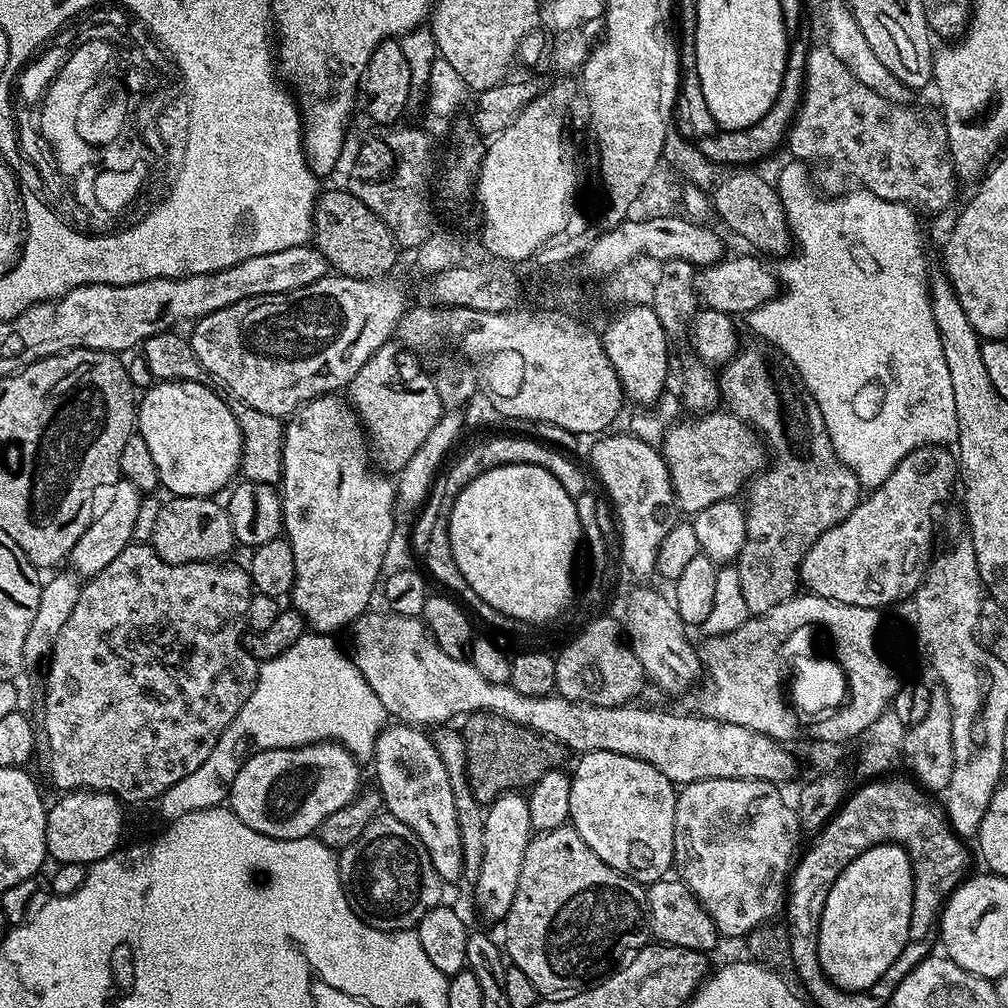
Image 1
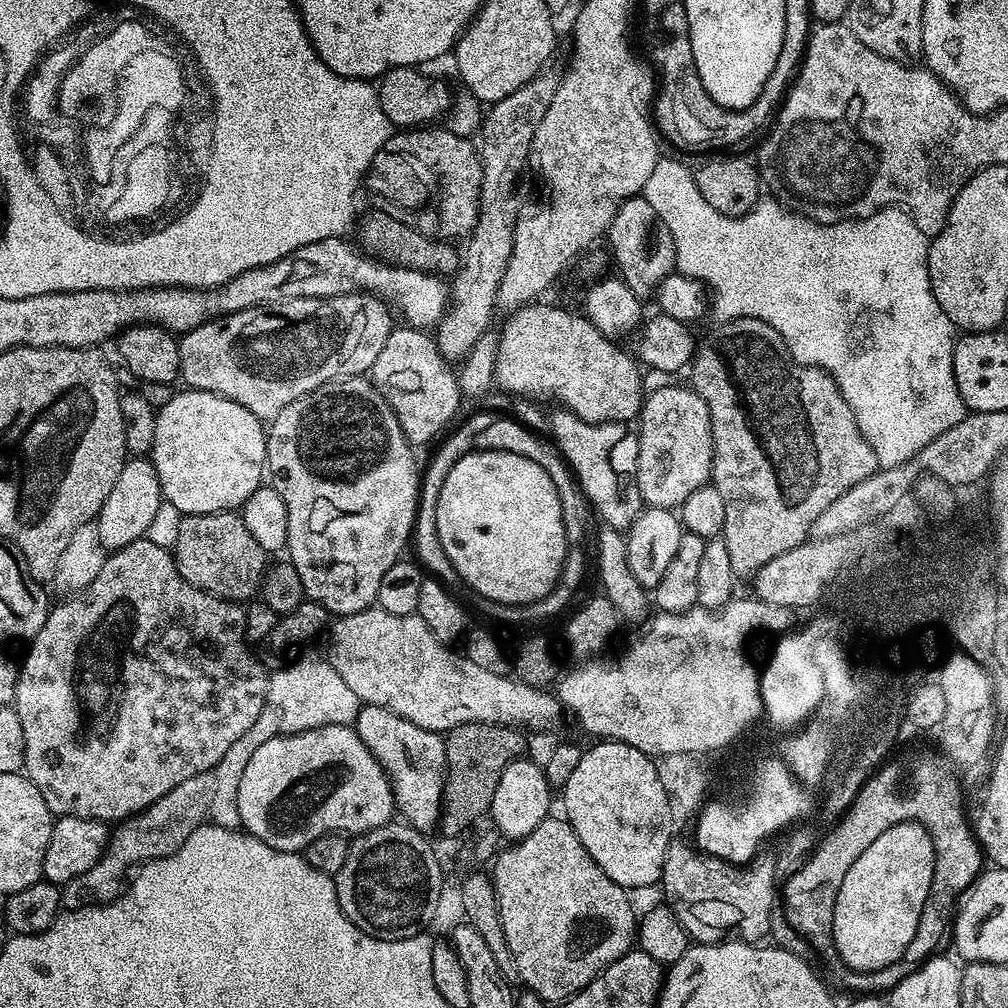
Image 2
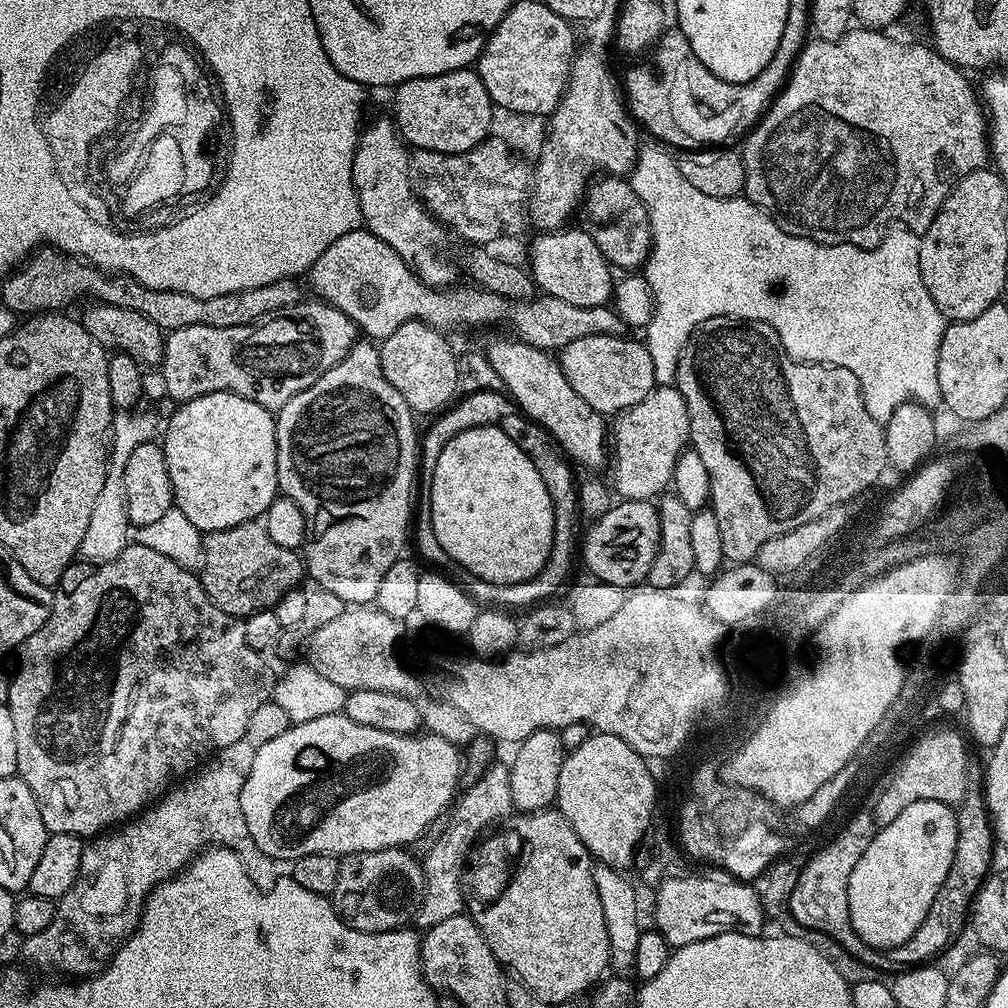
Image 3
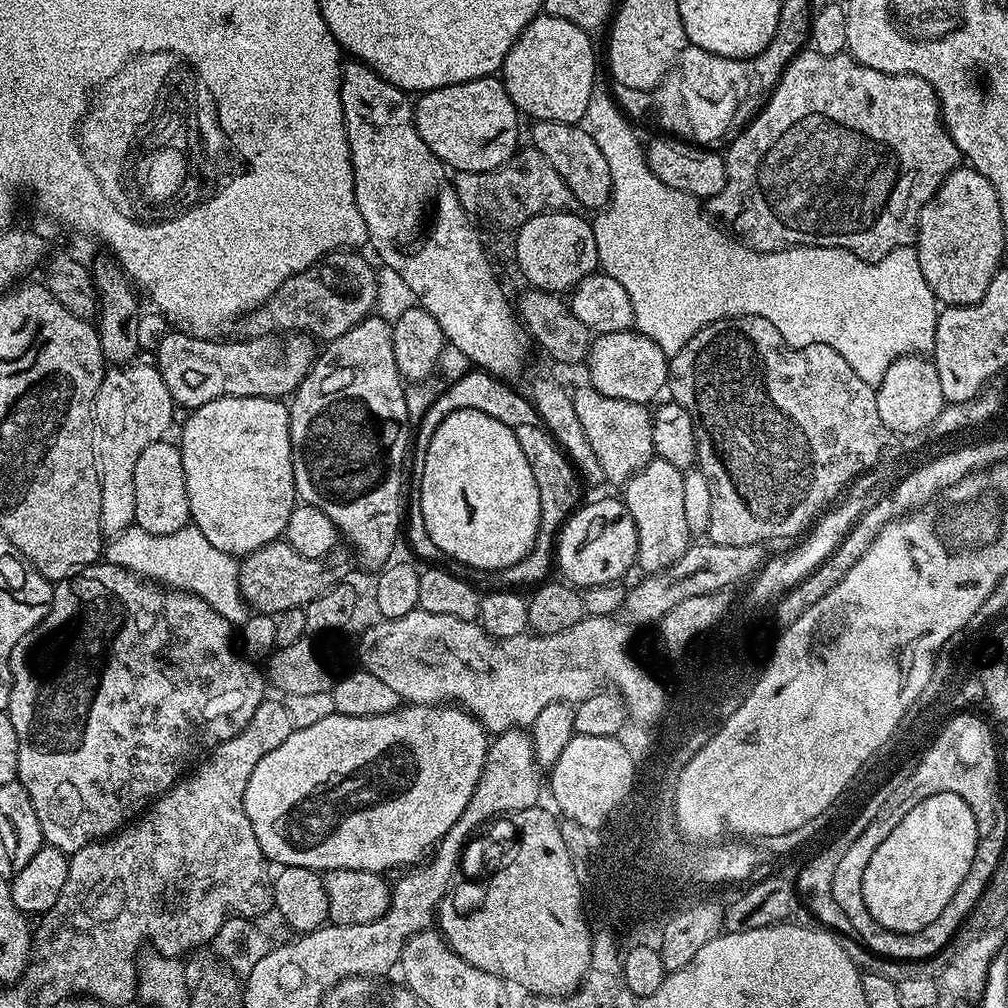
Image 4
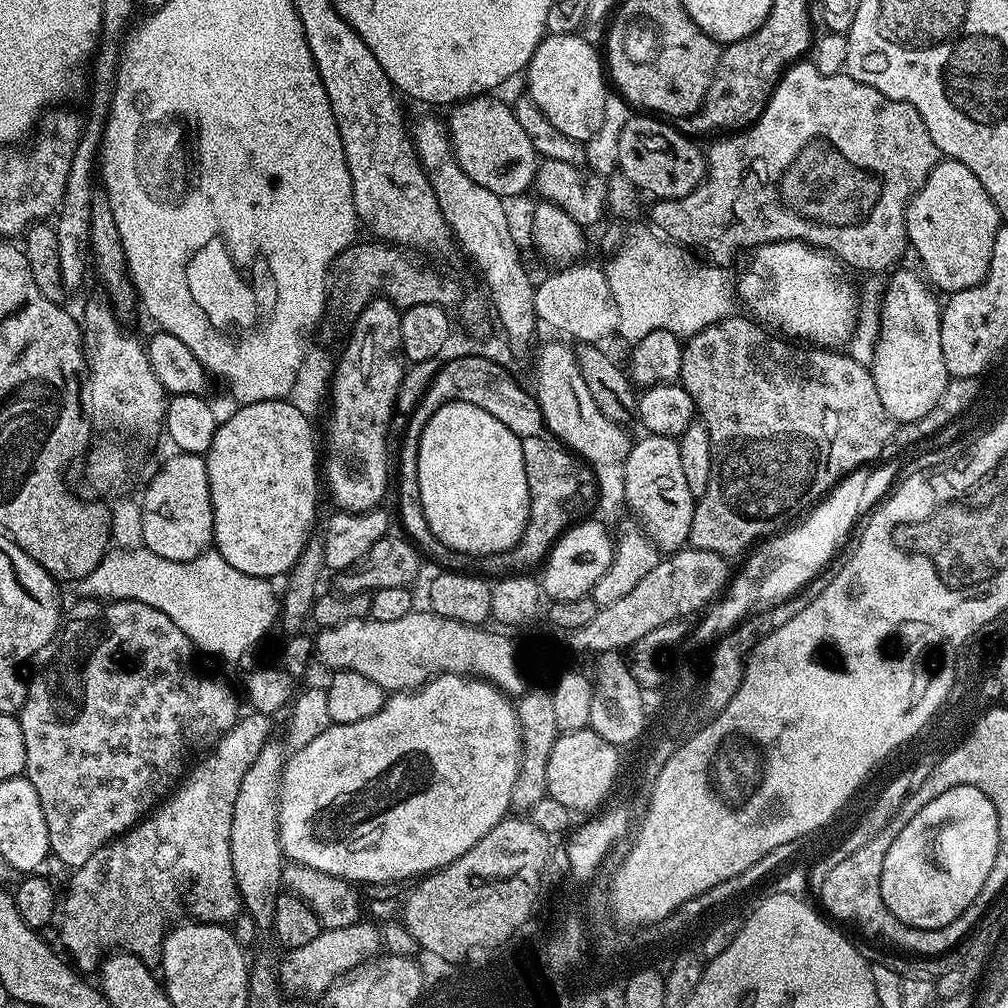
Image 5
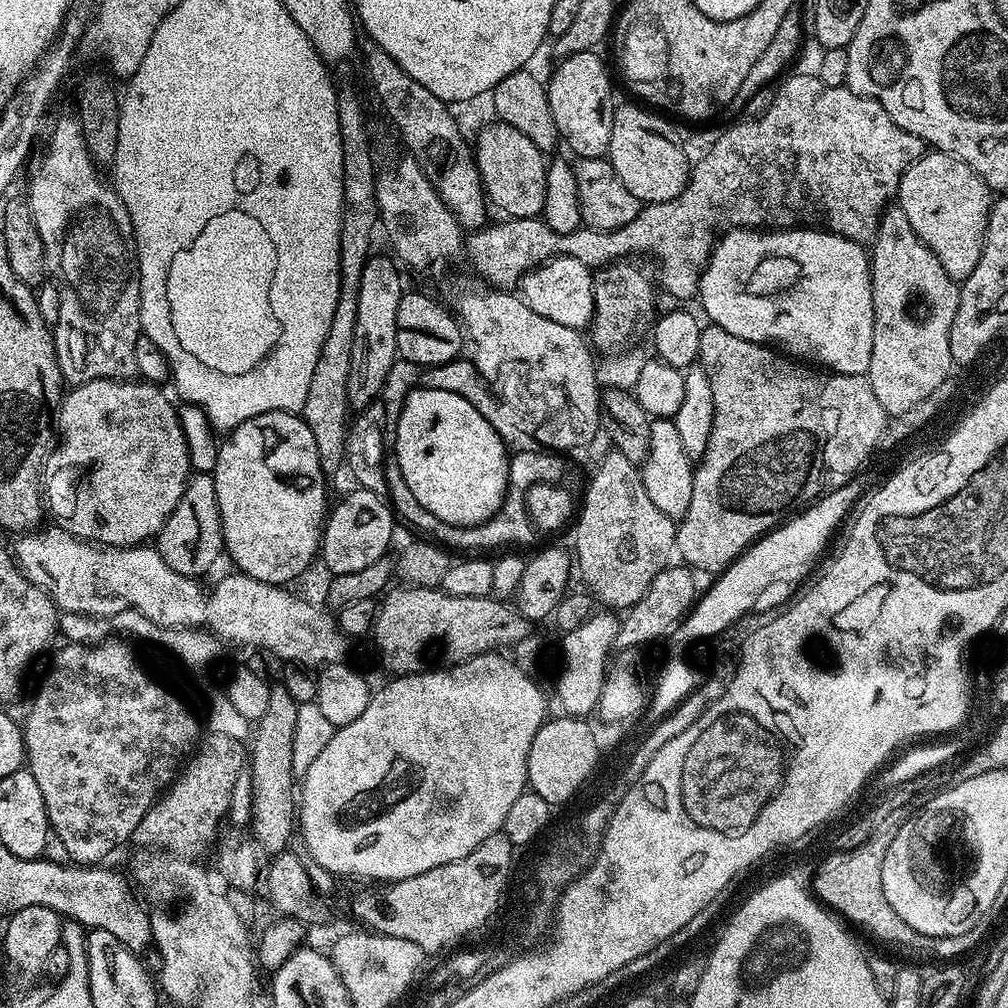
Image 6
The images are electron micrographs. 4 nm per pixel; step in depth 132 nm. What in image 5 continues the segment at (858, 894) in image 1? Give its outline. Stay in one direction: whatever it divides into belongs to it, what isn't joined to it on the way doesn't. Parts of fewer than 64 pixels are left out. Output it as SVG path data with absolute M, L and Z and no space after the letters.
M954 786L946 794L938 794L934 802L926 802L902 826L902 834L888 844L886 862L882 862L880 871L880 893L894 918L905 923L909 930L917 928L937 928L946 926L968 900L974 902L978 892L990 875L990 866L994 866L994 854L998 854L1000 845L1000 827L994 802L982 790L974 786Z

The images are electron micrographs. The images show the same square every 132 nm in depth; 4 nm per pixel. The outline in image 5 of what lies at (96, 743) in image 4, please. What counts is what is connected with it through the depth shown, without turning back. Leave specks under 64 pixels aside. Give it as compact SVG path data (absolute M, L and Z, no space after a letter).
M80 598L75 602L77 604L69 612L67 609L56 636L32 657L30 661L32 677L29 675L26 680L28 697L24 699L24 704L18 713L22 738L26 738L24 770L34 790L38 790L38 802L46 818L48 846L51 855L57 856L68 870L80 868L82 862L88 861L103 844L115 840L133 824L140 823L145 814L151 813L169 795L173 785L185 775L189 767L188 759L199 748L207 749L215 745L216 741L236 724L238 713L241 711L235 694L222 681L199 676L188 665L188 655L194 652L194 645L185 632L178 630L178 626L174 626L169 616L162 614L162 610L154 606L146 606L137 600L113 600L103 604L96 598Z

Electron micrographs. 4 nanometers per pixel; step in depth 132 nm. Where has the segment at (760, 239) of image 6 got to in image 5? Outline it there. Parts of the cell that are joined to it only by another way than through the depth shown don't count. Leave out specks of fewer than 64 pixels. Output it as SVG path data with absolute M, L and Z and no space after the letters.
M783 240L773 244L763 244L749 256L752 257L749 258L740 281L738 279L735 281L734 292L739 303L741 300L749 308L747 311L757 321L773 329L781 328L781 330L776 330L781 333L789 332L789 334L784 333L789 337L799 338L801 341L833 350L851 341L852 334L856 331L858 299L856 300L856 292L852 289L851 282L840 273L841 261L831 252L823 248L815 248L813 244L803 244L801 240Z

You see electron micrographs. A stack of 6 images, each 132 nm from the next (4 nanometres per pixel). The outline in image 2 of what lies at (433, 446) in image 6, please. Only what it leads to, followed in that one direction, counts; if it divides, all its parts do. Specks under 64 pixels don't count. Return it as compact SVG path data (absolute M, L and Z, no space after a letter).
M489 448L465 452L454 462L454 466L450 466L450 474L446 474L446 482L442 482L442 494L438 494L438 538L442 542L442 550L446 550L446 558L450 558L450 562L454 566L457 577L461 581L465 580L478 595L485 596L485 601L494 604L532 606L535 600L540 602L551 597L556 579L559 576L561 579L562 573L565 571L570 551L566 530L563 529L562 504L550 475L542 466L538 466L538 462L531 461L522 454L490 450Z

